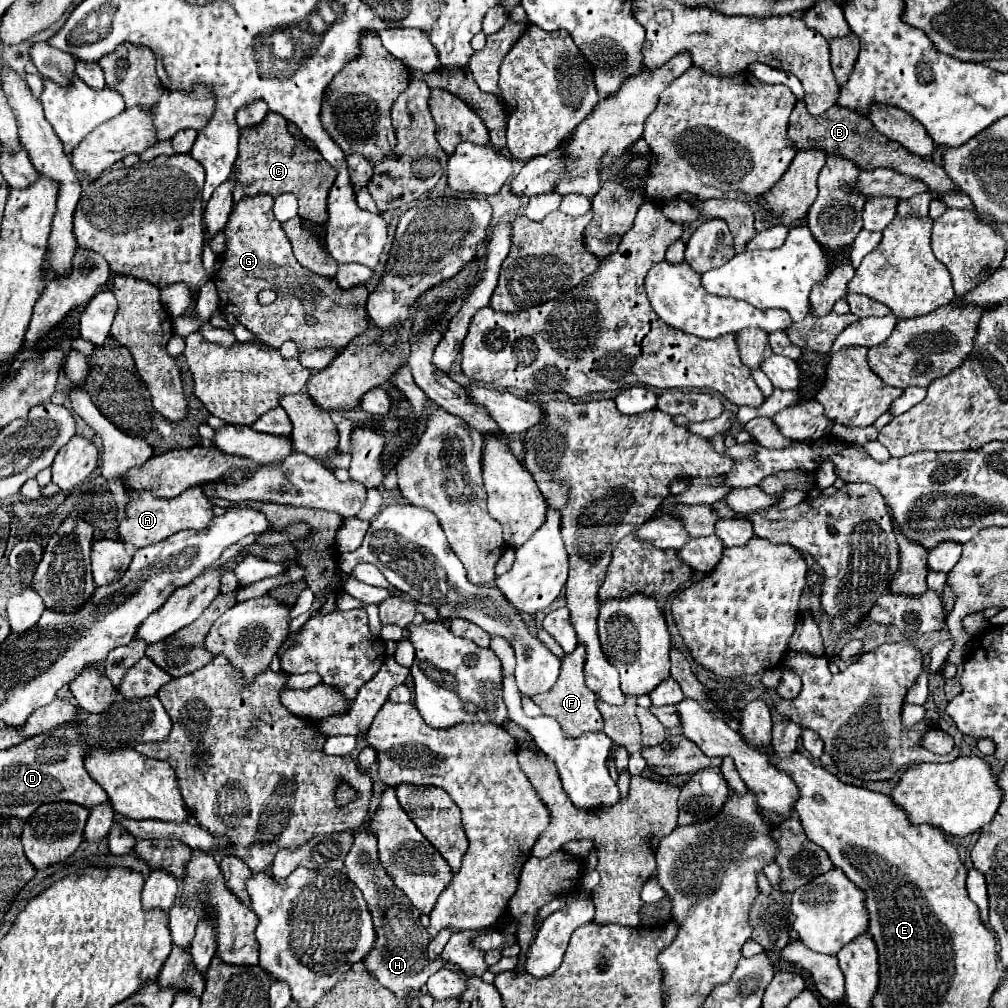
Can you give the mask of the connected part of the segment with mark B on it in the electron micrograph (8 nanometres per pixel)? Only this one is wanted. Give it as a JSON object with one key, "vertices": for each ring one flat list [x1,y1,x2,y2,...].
{"vertices":[[798,100,792,114,790,114,788,138,794,142,794,146,798,150,822,148,828,154,836,154,836,156,842,156,842,158,856,162,864,170,890,168,890,170,896,170,900,174,914,176,918,180,924,180,924,184,928,184,930,192,936,196,940,196,942,192,948,192,950,188,956,188,954,182,946,176,942,166,936,166,932,160,924,160,916,154,910,154,898,142,892,142,886,136,882,136,866,116,860,116,854,110,840,110,838,106,832,106,828,112,824,112,820,116,812,116,806,110,804,100]]}

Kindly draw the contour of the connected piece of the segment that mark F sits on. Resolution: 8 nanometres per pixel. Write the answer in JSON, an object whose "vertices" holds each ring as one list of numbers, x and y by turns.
{"vertices":[[578,644,572,654,566,654,556,684,546,694,532,698,542,708,542,712,546,716,552,716,554,720,558,720,558,724,564,730,564,736,568,736,568,738,582,736,584,732,600,732,602,730,602,716,596,708,596,694,592,694,592,690,588,690,584,684,584,674,582,674,584,656,586,656,586,650,582,644]]}

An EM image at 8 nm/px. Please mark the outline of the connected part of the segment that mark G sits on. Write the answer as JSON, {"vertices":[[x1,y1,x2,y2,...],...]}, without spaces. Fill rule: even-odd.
{"vertices":[[258,194,244,198,232,208,226,224,226,252,220,258,220,272,214,278,220,294,220,312,232,312,242,326,274,348,280,348,286,340,294,340,300,352,316,352,316,348,336,348,340,352,354,336,368,328,368,290,358,284,344,292,336,284,336,278,312,276,292,256,290,240,282,224,272,216,272,204,272,196],[266,288,278,296,270,306,262,306,256,298],[306,314,312,314,318,322,308,326,304,320]]}

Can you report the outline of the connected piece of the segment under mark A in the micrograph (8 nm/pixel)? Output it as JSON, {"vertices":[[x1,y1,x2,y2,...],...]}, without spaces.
{"vertices":[[192,486,172,500,150,498,150,496,146,496,146,492,134,494,132,498,134,498,132,504,126,506,126,518,120,522,116,532,122,542,132,544,134,548,144,548,144,546,156,544,156,542,160,542,180,530,186,530,186,528,204,530,214,518,214,512,212,512,214,502,202,492,200,486]]}

